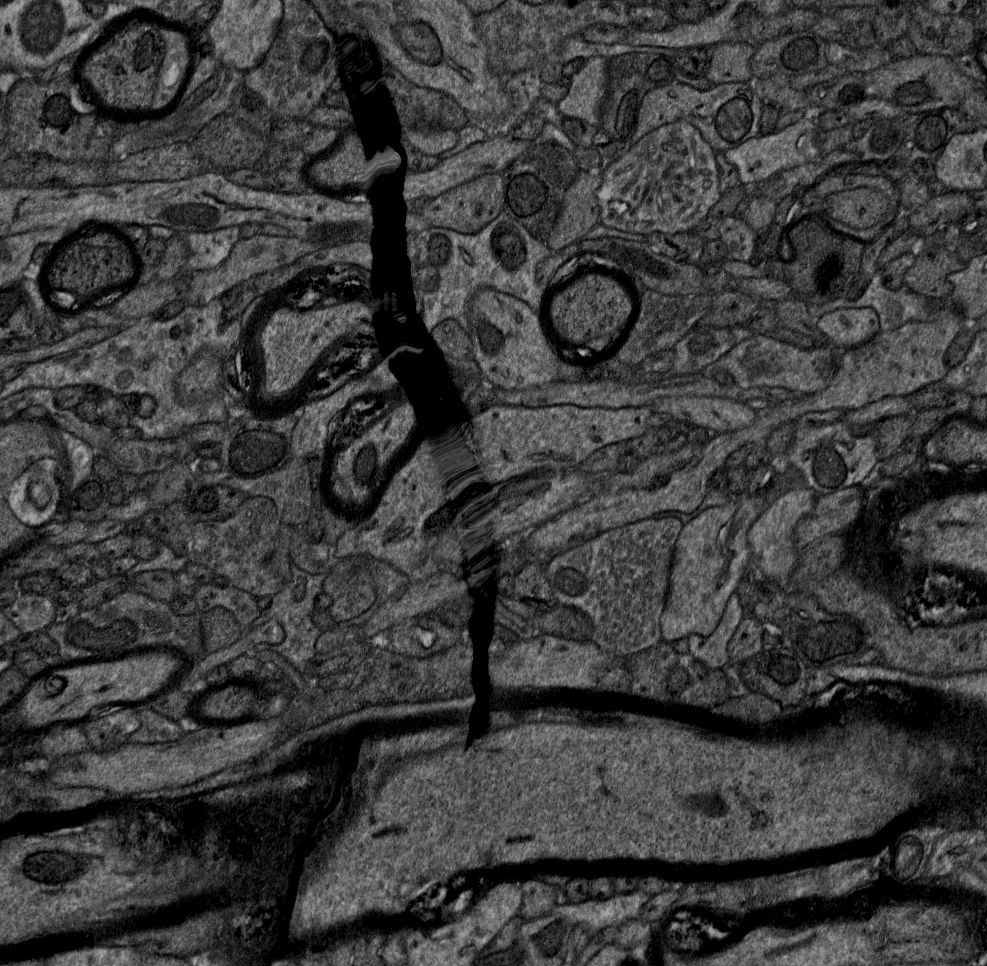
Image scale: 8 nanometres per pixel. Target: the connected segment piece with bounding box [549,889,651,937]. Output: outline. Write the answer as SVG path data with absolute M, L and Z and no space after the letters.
M642 890L628 894L614 894L605 900L587 899L581 903L555 905L551 915L560 916L576 927L597 934L610 926L621 926L628 920L640 919L640 910L651 896Z

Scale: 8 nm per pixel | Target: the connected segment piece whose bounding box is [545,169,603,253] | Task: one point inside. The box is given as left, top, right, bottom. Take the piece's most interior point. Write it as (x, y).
(580, 212)

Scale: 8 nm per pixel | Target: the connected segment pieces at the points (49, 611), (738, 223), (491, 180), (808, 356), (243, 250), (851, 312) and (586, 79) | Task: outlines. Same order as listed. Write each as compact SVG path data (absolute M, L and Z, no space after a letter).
M24 593L4 607L5 615L24 633L39 633L55 623L56 606L52 597Z
M734 216L720 221L720 241L725 245L728 259L739 262L749 262L753 256L757 233L745 220Z
M495 173L483 175L440 194L431 199L420 213L427 226L447 228L461 234L475 234L501 214L503 203L503 173Z
M754 334L752 337L734 344L722 357L705 367L700 373L705 377L713 377L718 372L726 372L732 381L741 388L782 387L796 395L809 395L827 388L835 373L833 347L801 349L780 342L767 334Z
M258 233L250 238L240 238L232 248L229 257L221 265L212 270L194 272L190 287L184 293L178 293L178 297L186 305L206 305L236 285L267 271L292 264L302 256L320 248L323 248L323 245L315 245L311 241L295 236L284 237Z
M872 308L836 309L823 314L816 327L837 349L860 346L880 332L878 315Z
M604 57L586 59L584 66L570 77L567 95L556 104L558 111L565 118L576 118L590 125L600 127L601 109L607 95L608 61Z

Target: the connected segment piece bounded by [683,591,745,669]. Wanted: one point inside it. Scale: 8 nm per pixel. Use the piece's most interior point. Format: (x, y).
(712, 651)

